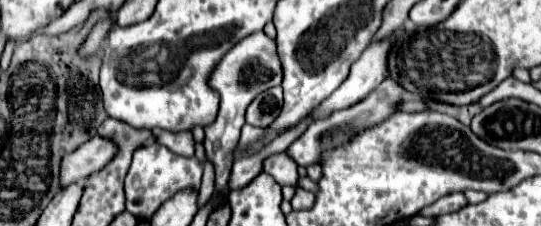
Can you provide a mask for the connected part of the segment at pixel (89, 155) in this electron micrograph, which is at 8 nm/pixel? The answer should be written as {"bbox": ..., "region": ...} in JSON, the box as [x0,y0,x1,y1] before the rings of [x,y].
{"bbox":[62,137,118,185],"region":[[[92,137],[88,143],[72,151],[62,159],[62,185],[82,183],[92,173],[106,167],[110,159],[118,153],[118,145],[106,137]]]}

